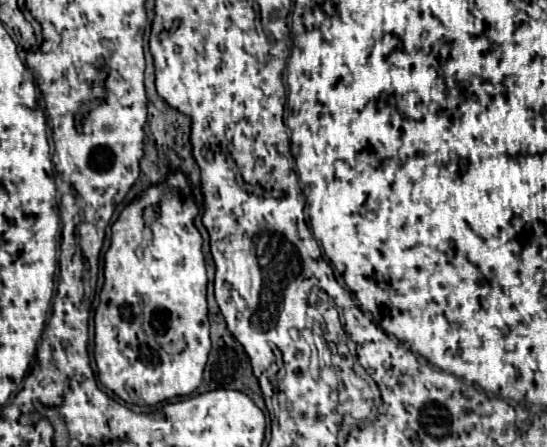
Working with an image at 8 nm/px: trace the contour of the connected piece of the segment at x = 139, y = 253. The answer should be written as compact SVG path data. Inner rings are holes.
M168 177L168 185L162 187L150 187L146 189L140 199L132 201L116 219L116 223L112 225L112 243L110 249L104 255L104 287L100 293L100 305L96 309L94 315L94 361L98 367L98 379L100 383L114 391L122 401L132 403L132 405L156 405L160 401L172 399L172 397L182 397L182 395L190 395L196 391L196 387L202 381L202 373L204 373L204 365L208 361L208 353L210 353L210 337L208 337L208 307L206 307L206 267L204 267L204 255L202 255L202 237L198 233L198 229L194 227L192 219L198 213L196 203L190 197L190 189L188 183L184 181L184 177Z

